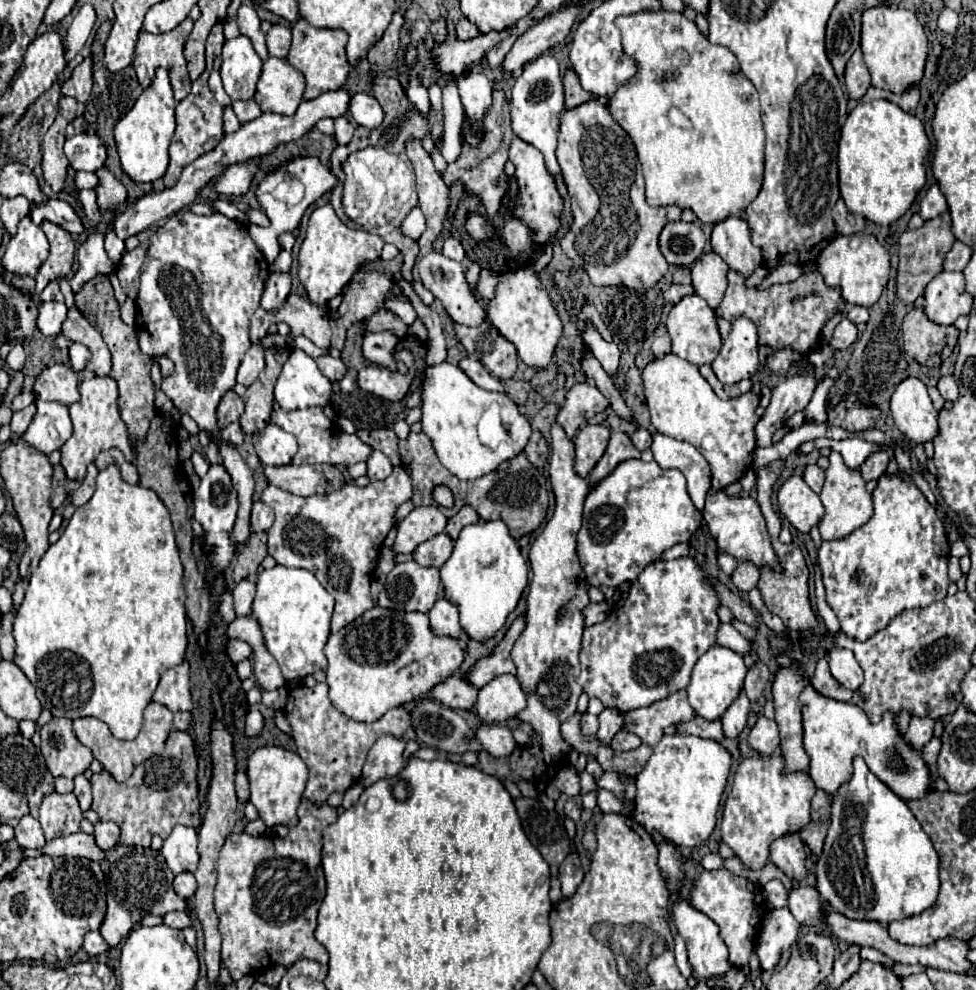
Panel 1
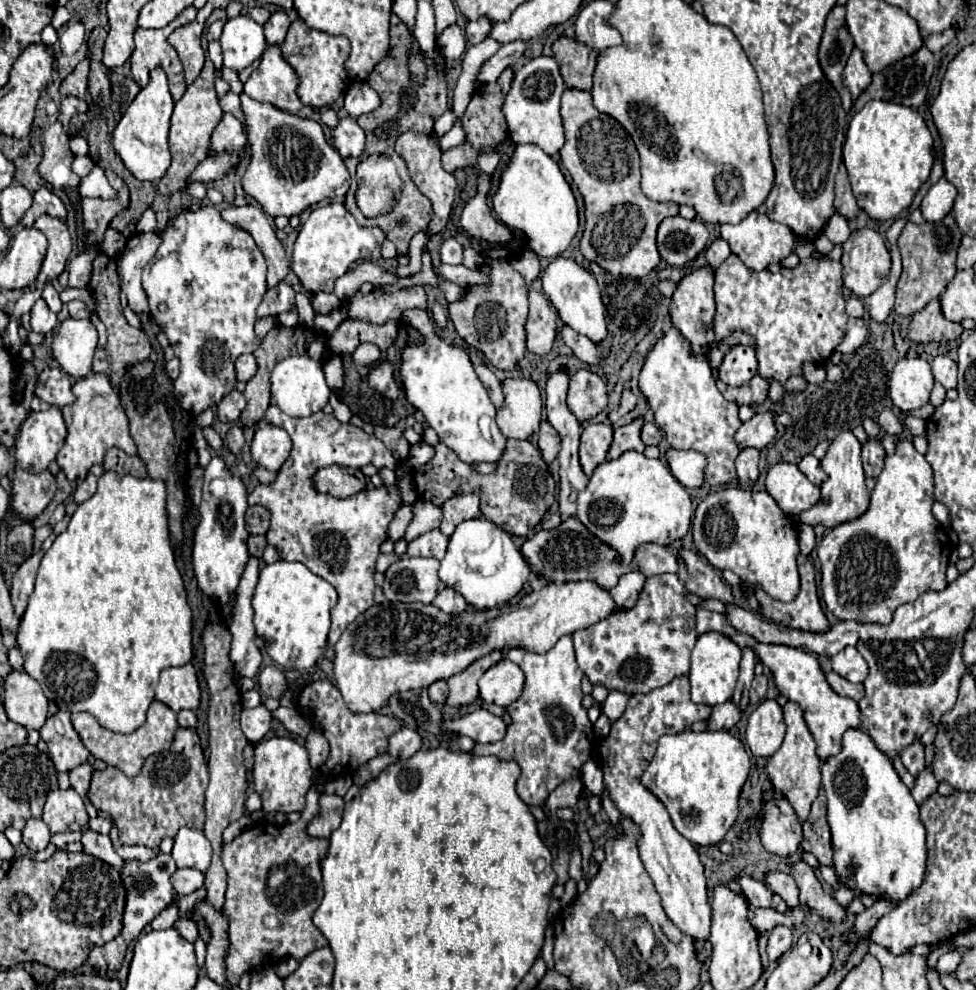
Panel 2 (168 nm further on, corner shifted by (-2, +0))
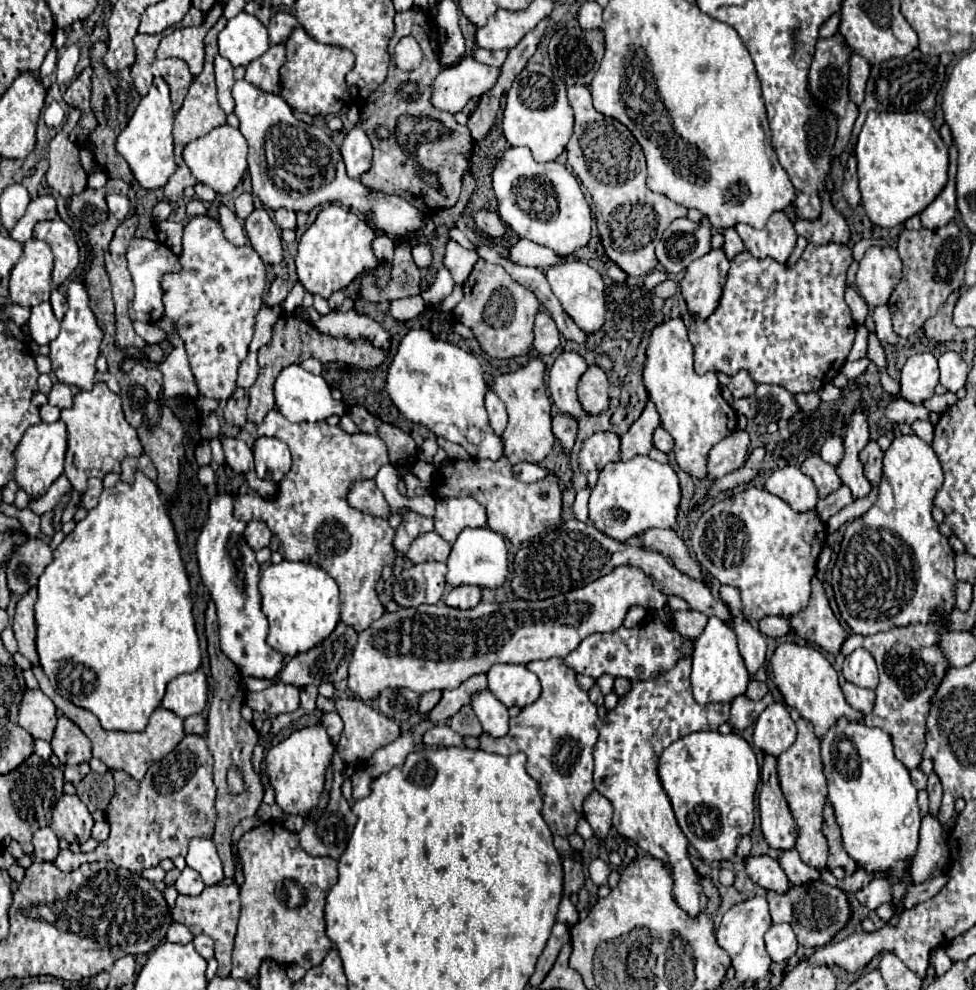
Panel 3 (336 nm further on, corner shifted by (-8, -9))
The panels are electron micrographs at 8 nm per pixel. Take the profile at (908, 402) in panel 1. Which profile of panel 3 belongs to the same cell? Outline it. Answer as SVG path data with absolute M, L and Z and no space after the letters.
M931 353L913 355L905 361L901 369L901 397L913 405L921 405L923 401L935 395L935 387L939 383L937 359Z

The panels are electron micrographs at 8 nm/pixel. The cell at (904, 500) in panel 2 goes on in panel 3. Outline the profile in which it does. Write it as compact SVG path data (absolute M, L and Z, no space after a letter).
M897 435L893 439L891 447L885 451L885 457L883 457L883 479L881 479L881 485L879 485L877 503L865 515L861 515L853 523L849 523L849 527L845 529L845 535L841 539L841 545L839 545L837 561L835 561L833 571L831 571L831 575L833 575L831 587L835 591L835 601L837 601L839 613L845 619L845 623L851 627L853 633L875 635L879 631L887 631L891 627L903 627L903 625L909 625L913 621L929 621L933 607L943 607L943 609L951 609L953 607L953 603L955 603L955 581L957 581L955 573L953 573L955 551L951 549L947 537L943 537L939 533L939 525L935 523L935 519L931 515L931 511L933 511L933 499L935 499L937 491L941 489L941 485L943 485L943 471L941 471L941 465L937 461L937 455L933 453L933 449L929 445L925 445L917 435Z

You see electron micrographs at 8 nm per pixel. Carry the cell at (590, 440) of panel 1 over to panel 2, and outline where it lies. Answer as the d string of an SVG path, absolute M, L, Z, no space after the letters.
M587 424L585 426L581 434L581 444L579 444L579 458L581 458L581 468L587 476L593 474L597 464L607 460L611 436L613 436L613 428L607 424Z

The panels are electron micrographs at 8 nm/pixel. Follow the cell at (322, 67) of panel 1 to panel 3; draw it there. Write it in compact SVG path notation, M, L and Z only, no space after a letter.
M297 27L285 43L287 61L281 67L281 97L297 111L305 111L311 117L315 115L339 115L343 107L351 103L349 87L345 83L345 75L353 69L355 57L349 49L325 45L315 41L305 33L303 27Z

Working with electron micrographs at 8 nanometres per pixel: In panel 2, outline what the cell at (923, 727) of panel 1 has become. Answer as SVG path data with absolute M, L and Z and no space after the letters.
M913 742L909 748L903 750L901 754L901 762L905 766L905 770L913 776L917 776L923 768L925 768L925 762L923 762L923 746L917 742Z

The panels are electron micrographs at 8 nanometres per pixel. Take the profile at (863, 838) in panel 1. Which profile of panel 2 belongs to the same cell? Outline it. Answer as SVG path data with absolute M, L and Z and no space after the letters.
M849 728L843 734L841 750L829 756L821 764L821 782L827 794L827 818L831 826L833 840L833 866L843 886L855 894L867 892L871 896L889 896L895 904L905 900L913 888L923 882L927 846L925 828L919 820L919 806L911 796L911 790L901 782L893 762L883 754L875 740L861 728Z

